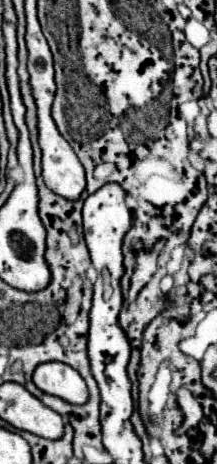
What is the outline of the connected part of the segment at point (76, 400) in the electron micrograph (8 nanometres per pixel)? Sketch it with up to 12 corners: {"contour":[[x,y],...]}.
{"contour":[[49,361],[37,365],[33,383],[43,393],[73,405],[89,399],[73,367]]}

